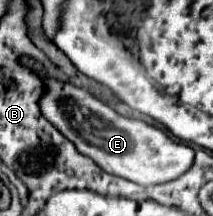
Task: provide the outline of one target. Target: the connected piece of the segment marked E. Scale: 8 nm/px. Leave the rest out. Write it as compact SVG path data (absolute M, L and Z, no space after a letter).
M23 56L21 64L25 64L31 72L35 72L45 82L45 92L39 100L41 114L65 138L69 138L83 156L89 156L105 172L131 180L141 186L149 186L149 184L161 184L161 182L175 180L177 176L181 176L183 172L191 168L195 152L187 144L173 142L163 130L149 126L141 120L119 116L113 108L103 104L99 98L95 98L85 88L51 78L47 70L43 68L43 64L29 56Z

